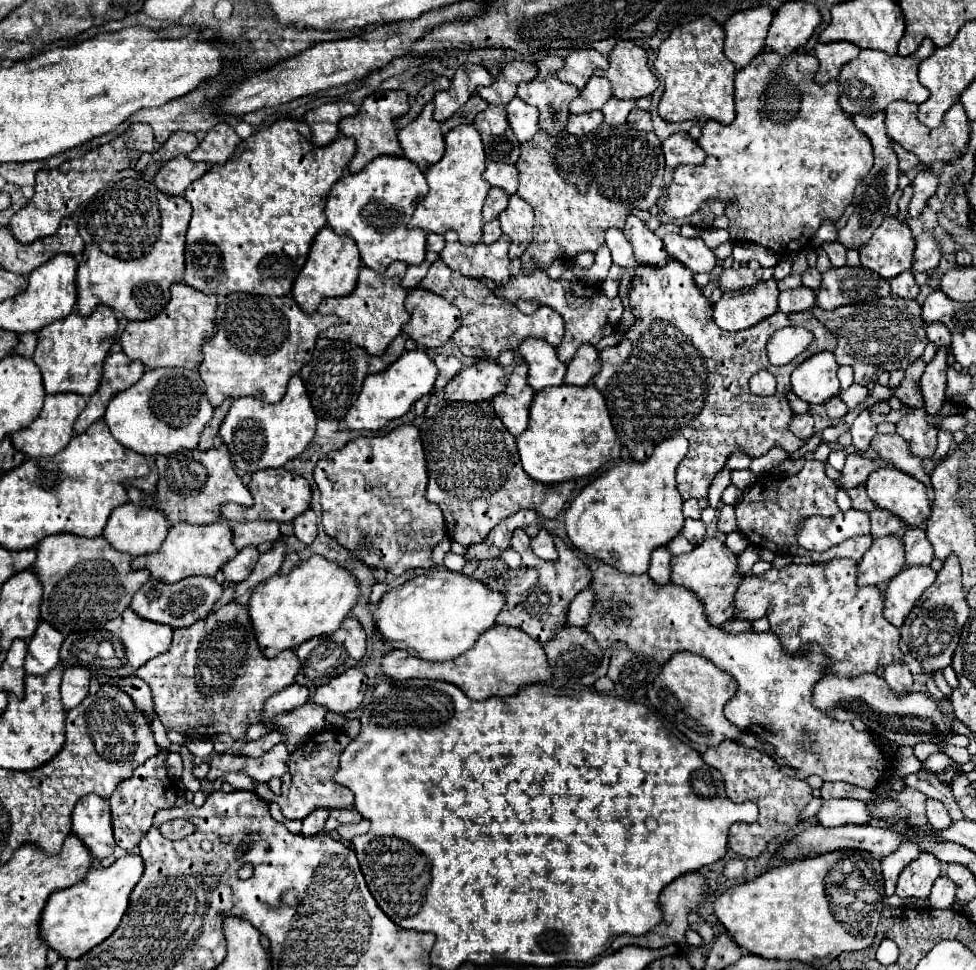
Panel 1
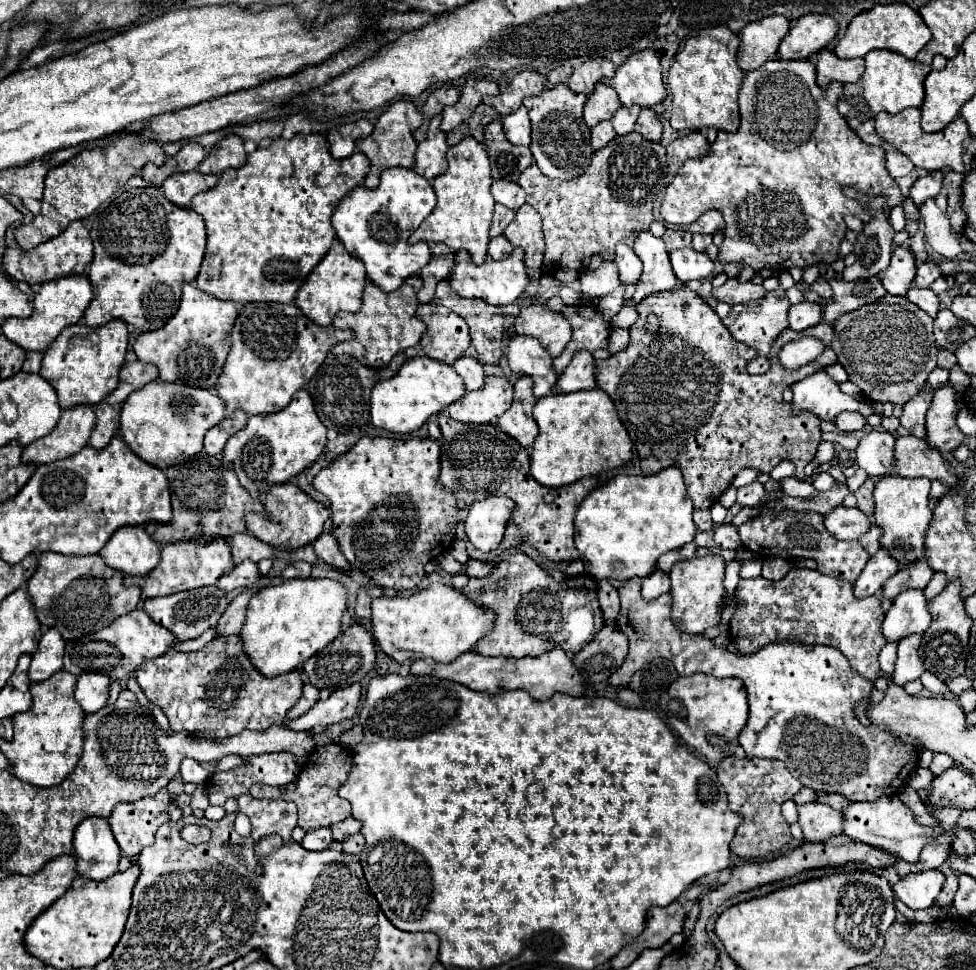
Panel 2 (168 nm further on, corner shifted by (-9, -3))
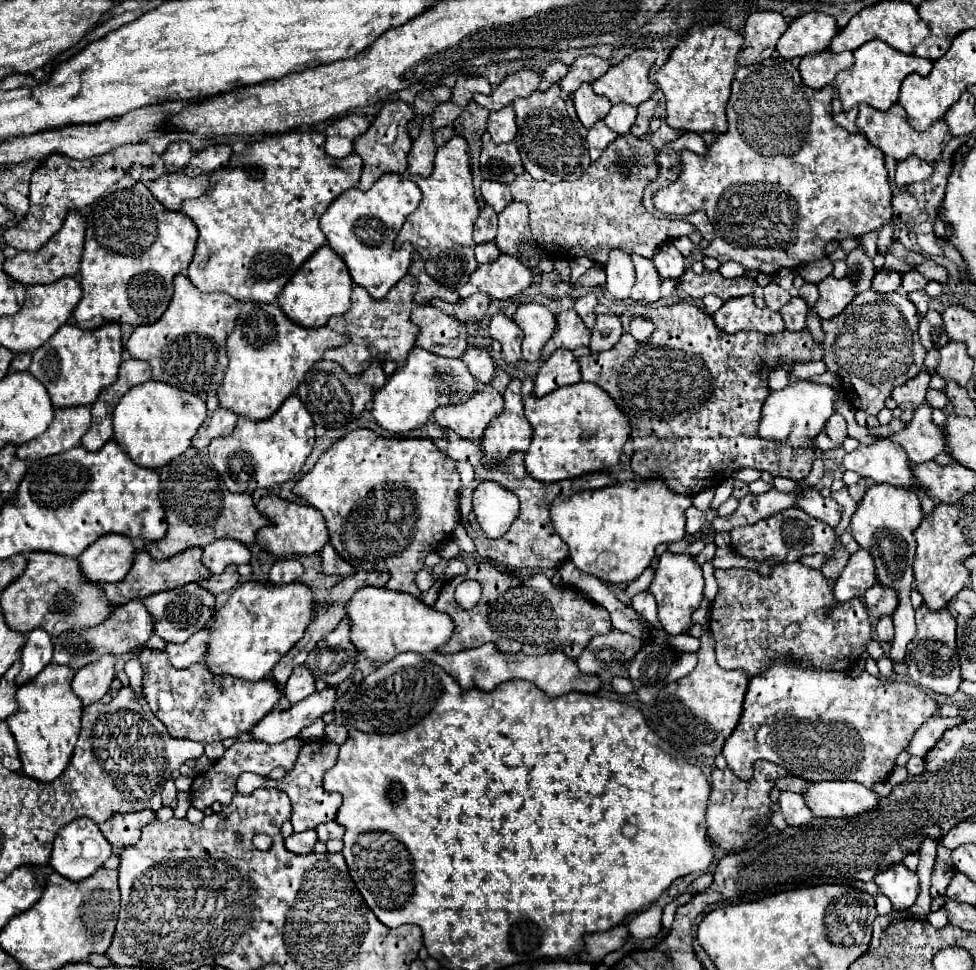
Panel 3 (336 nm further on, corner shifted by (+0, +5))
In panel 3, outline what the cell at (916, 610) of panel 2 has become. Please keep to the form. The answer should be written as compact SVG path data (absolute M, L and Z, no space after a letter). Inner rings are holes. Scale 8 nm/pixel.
M883 616L877 626L875 626L875 634L877 634L877 640L879 642L893 642L893 620L891 616Z

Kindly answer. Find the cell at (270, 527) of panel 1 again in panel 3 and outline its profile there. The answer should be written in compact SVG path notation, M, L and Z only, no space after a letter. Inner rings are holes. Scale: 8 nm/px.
M215 540L203 550L201 562L209 572L221 574L229 564L249 564L251 556L251 550L237 540Z

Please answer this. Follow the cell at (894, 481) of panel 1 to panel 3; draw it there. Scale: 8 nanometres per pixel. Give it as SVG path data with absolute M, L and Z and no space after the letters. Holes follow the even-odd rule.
M873 484L861 504L857 506L851 518L851 534L855 542L865 548L875 560L875 576L881 586L893 588L899 596L899 606L893 612L895 624L895 640L891 644L891 660L903 662L907 644L915 636L915 610L911 606L911 584L913 584L913 568L911 562L915 558L915 536L913 532L919 528L923 520L923 512L919 506L919 498L915 492L905 492L903 488L893 488L891 484Z

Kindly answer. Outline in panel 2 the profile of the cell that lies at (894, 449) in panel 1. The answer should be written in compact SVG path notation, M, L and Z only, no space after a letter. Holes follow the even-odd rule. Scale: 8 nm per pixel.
M914 436L896 438L894 444L894 470L904 478L926 476L930 480L942 480L948 488L956 486L958 476L950 470L950 464L942 458L940 450L928 446L926 440Z

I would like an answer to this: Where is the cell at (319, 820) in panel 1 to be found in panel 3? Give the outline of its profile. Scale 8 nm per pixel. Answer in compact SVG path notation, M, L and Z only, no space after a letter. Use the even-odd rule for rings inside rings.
M303 832L303 834L291 834L285 840L285 848L293 854L311 854L313 846L317 842L317 834L315 832Z

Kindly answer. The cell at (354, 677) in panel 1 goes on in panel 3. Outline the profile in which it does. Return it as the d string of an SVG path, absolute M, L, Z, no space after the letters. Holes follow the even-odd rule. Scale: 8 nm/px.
M325 688L321 692L313 692L305 700L293 704L287 712L269 712L259 724L255 724L249 734L253 740L261 740L267 744L279 744L281 740L295 738L305 726L313 720L321 718L325 712L333 710L335 706L335 690Z

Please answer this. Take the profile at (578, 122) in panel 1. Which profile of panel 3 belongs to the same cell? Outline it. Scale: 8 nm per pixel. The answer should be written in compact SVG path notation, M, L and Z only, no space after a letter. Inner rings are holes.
M597 122L589 134L587 134L587 142L589 142L589 156L591 160L597 160L601 156L601 152L617 138L617 134L609 128L605 128L605 122Z

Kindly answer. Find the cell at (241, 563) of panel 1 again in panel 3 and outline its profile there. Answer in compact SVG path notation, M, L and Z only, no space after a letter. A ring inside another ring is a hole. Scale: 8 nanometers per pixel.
M233 566L233 568L227 568L227 570L225 570L223 574L219 574L219 576L211 576L211 578L207 578L207 580L201 580L199 586L217 596L217 594L221 594L221 592L233 590L233 588L237 586L237 582L239 582L239 572L237 572L237 566Z

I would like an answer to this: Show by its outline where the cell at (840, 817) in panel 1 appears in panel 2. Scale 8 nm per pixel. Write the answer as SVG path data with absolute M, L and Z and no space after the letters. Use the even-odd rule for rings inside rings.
M810 802L798 806L798 822L808 842L824 842L832 836L844 834L846 816L842 810L834 810L828 804Z

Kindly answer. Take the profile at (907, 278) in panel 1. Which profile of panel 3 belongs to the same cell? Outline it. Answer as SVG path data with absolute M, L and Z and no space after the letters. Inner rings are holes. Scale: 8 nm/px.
M921 290L921 292L911 292L911 294L909 294L909 300L915 304L915 308L917 308L917 312L919 312L921 316L927 314L927 310L929 310L929 296L925 294L925 290Z

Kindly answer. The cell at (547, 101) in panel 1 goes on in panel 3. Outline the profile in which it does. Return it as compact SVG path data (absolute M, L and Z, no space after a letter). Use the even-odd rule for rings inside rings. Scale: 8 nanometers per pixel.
M553 84L547 92L533 92L527 98L517 98L513 102L517 118L515 144L519 148L525 170L535 180L563 182L577 180L591 164L587 152L587 128L579 122L573 100L559 96L559 84Z

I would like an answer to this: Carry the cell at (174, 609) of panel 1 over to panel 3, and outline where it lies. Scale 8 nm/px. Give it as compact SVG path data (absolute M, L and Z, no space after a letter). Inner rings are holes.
M185 584L185 588L175 588L173 592L149 596L143 600L143 604L147 612L153 616L155 634L161 636L165 642L175 644L187 642L195 632L205 628L215 612L215 596L211 592L205 592L205 588L201 588L199 584Z

